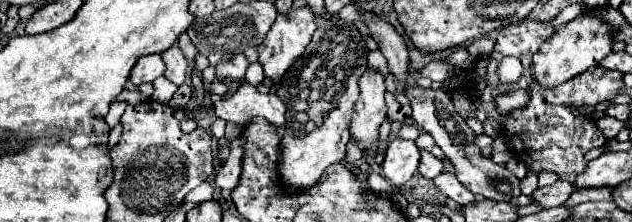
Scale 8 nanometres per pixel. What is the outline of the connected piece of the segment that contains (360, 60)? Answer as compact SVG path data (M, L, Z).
M316 16L316 26L318 28L310 44L306 46L306 52L296 60L296 64L292 64L292 68L286 72L286 76L282 76L282 80L276 86L276 94L288 108L284 124L286 134L280 144L278 158L280 178L288 190L304 190L314 186L328 166L344 160L346 144L350 142L350 114L358 100L358 80L368 64L368 46L354 24L344 20L322 20L322 16Z

